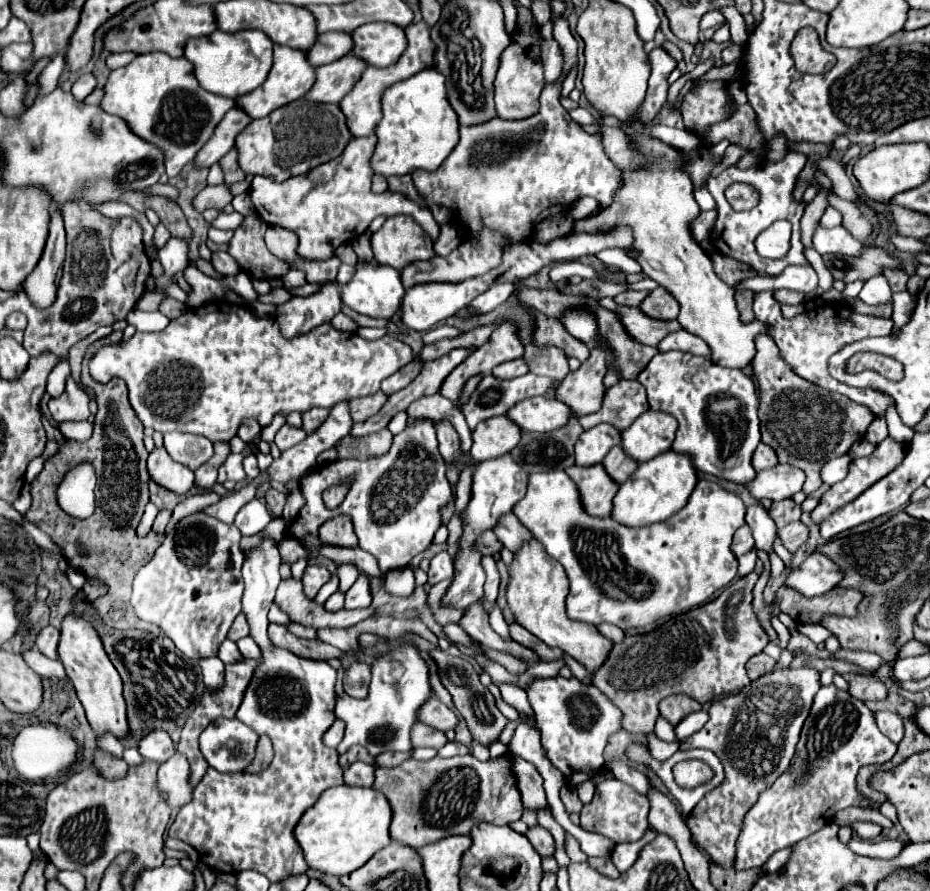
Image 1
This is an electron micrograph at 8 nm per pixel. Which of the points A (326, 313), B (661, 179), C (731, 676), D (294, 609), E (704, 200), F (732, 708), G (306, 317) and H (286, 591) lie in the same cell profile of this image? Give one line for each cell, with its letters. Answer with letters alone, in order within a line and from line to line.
A G
B
C
D H
E
F

